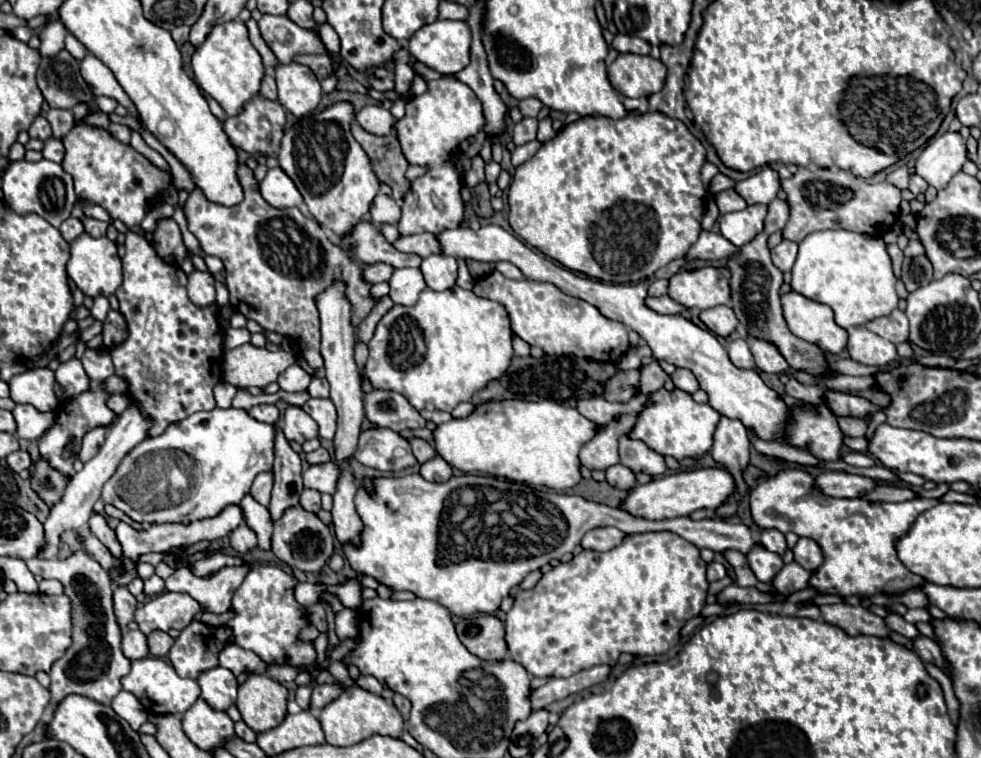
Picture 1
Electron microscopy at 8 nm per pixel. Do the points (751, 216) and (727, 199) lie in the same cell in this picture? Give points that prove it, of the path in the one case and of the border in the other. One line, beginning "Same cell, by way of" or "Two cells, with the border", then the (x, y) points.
Two cells, with the border (720, 215), (730, 214), (731, 212), (738, 212), (739, 210), (744, 210), (745, 208), (747, 208), (748, 205)

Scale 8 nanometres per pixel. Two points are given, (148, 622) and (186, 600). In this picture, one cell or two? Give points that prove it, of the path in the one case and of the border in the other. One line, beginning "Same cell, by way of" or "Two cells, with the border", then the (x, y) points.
Same cell, by way of (157, 615)

